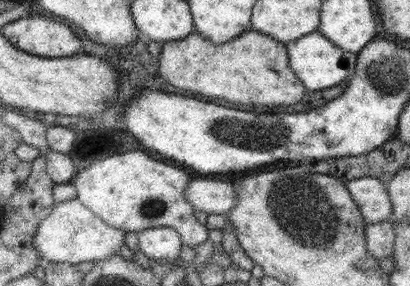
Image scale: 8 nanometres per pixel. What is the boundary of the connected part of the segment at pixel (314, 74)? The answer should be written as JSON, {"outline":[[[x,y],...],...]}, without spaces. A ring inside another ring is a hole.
{"outline":[[[318,31],[299,37],[285,46],[289,66],[308,91],[320,91],[326,87],[334,87],[343,79],[349,79],[355,70],[357,54],[336,47]]]}

